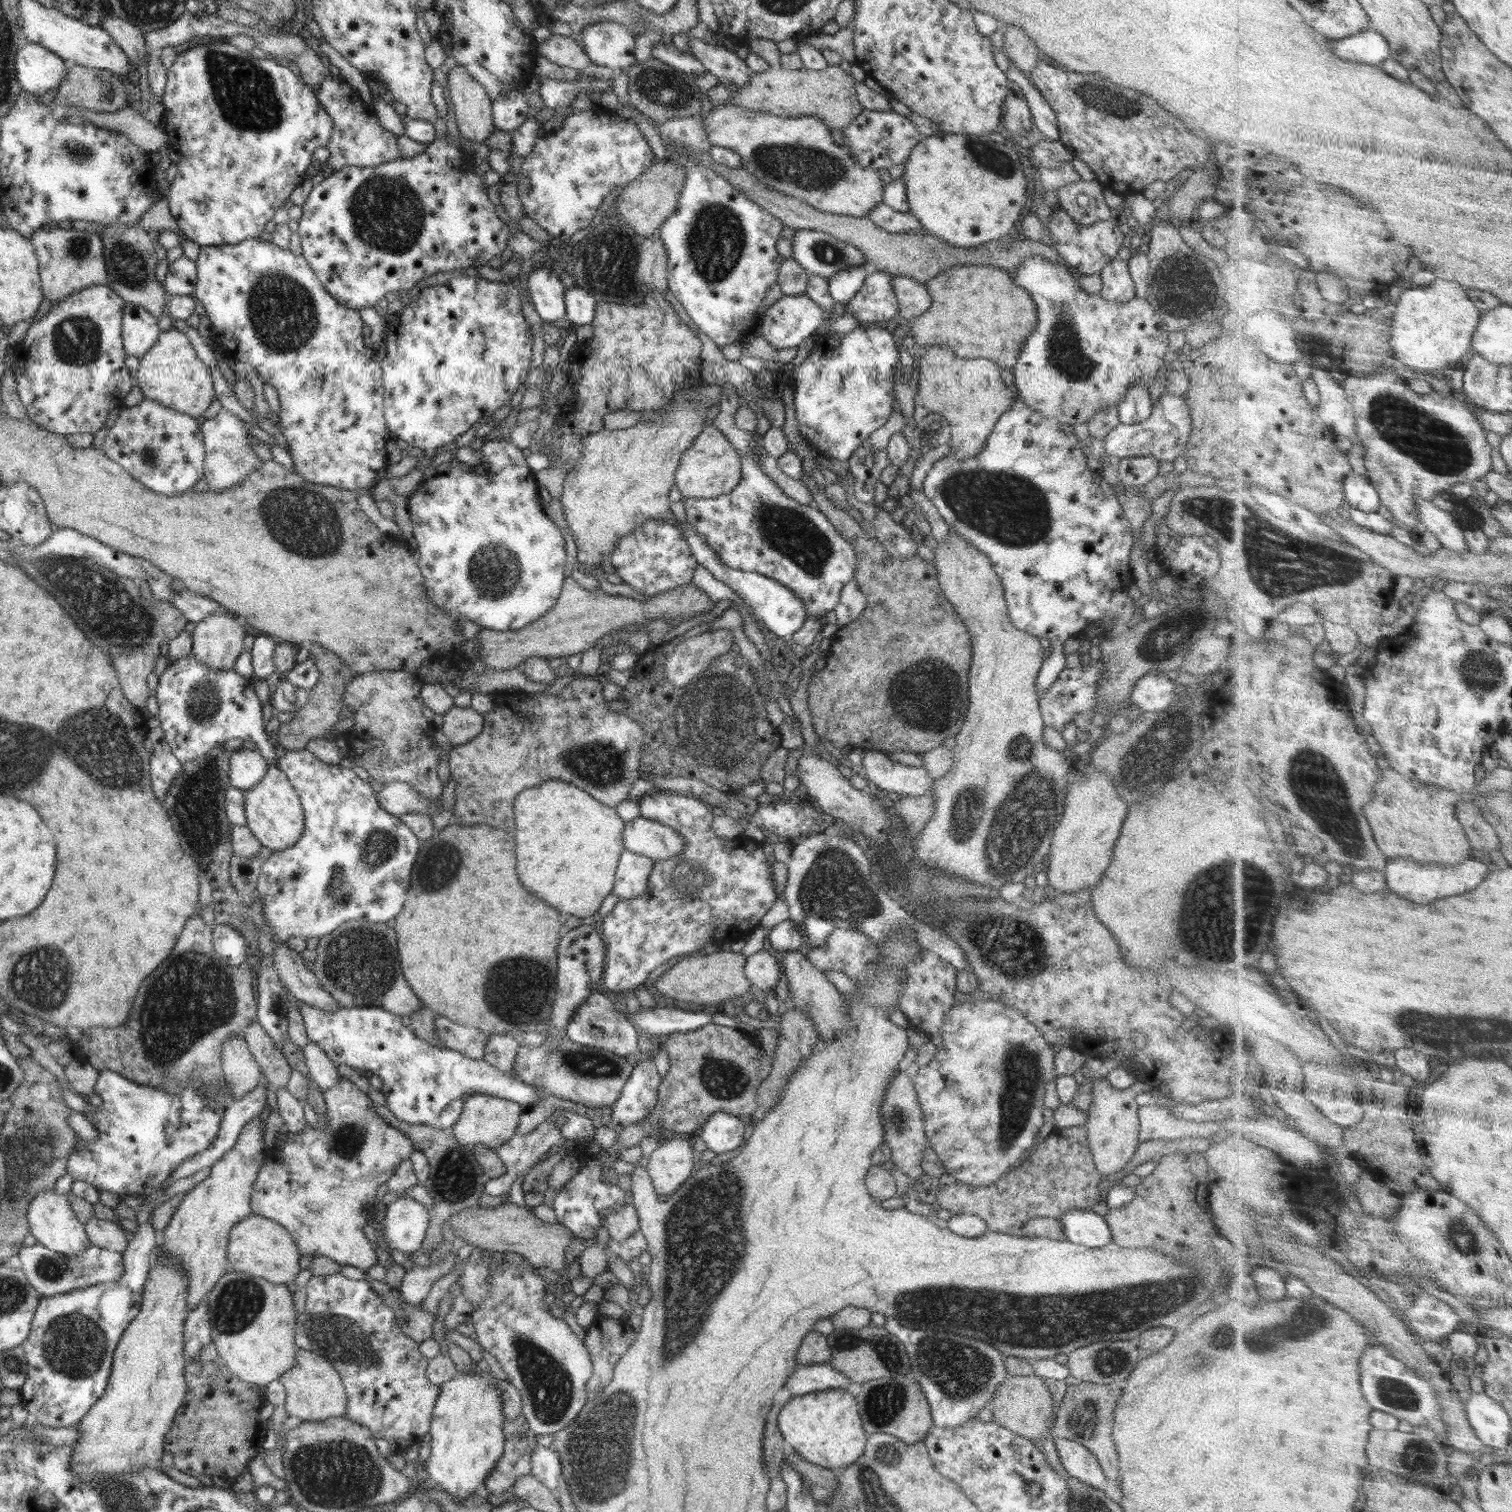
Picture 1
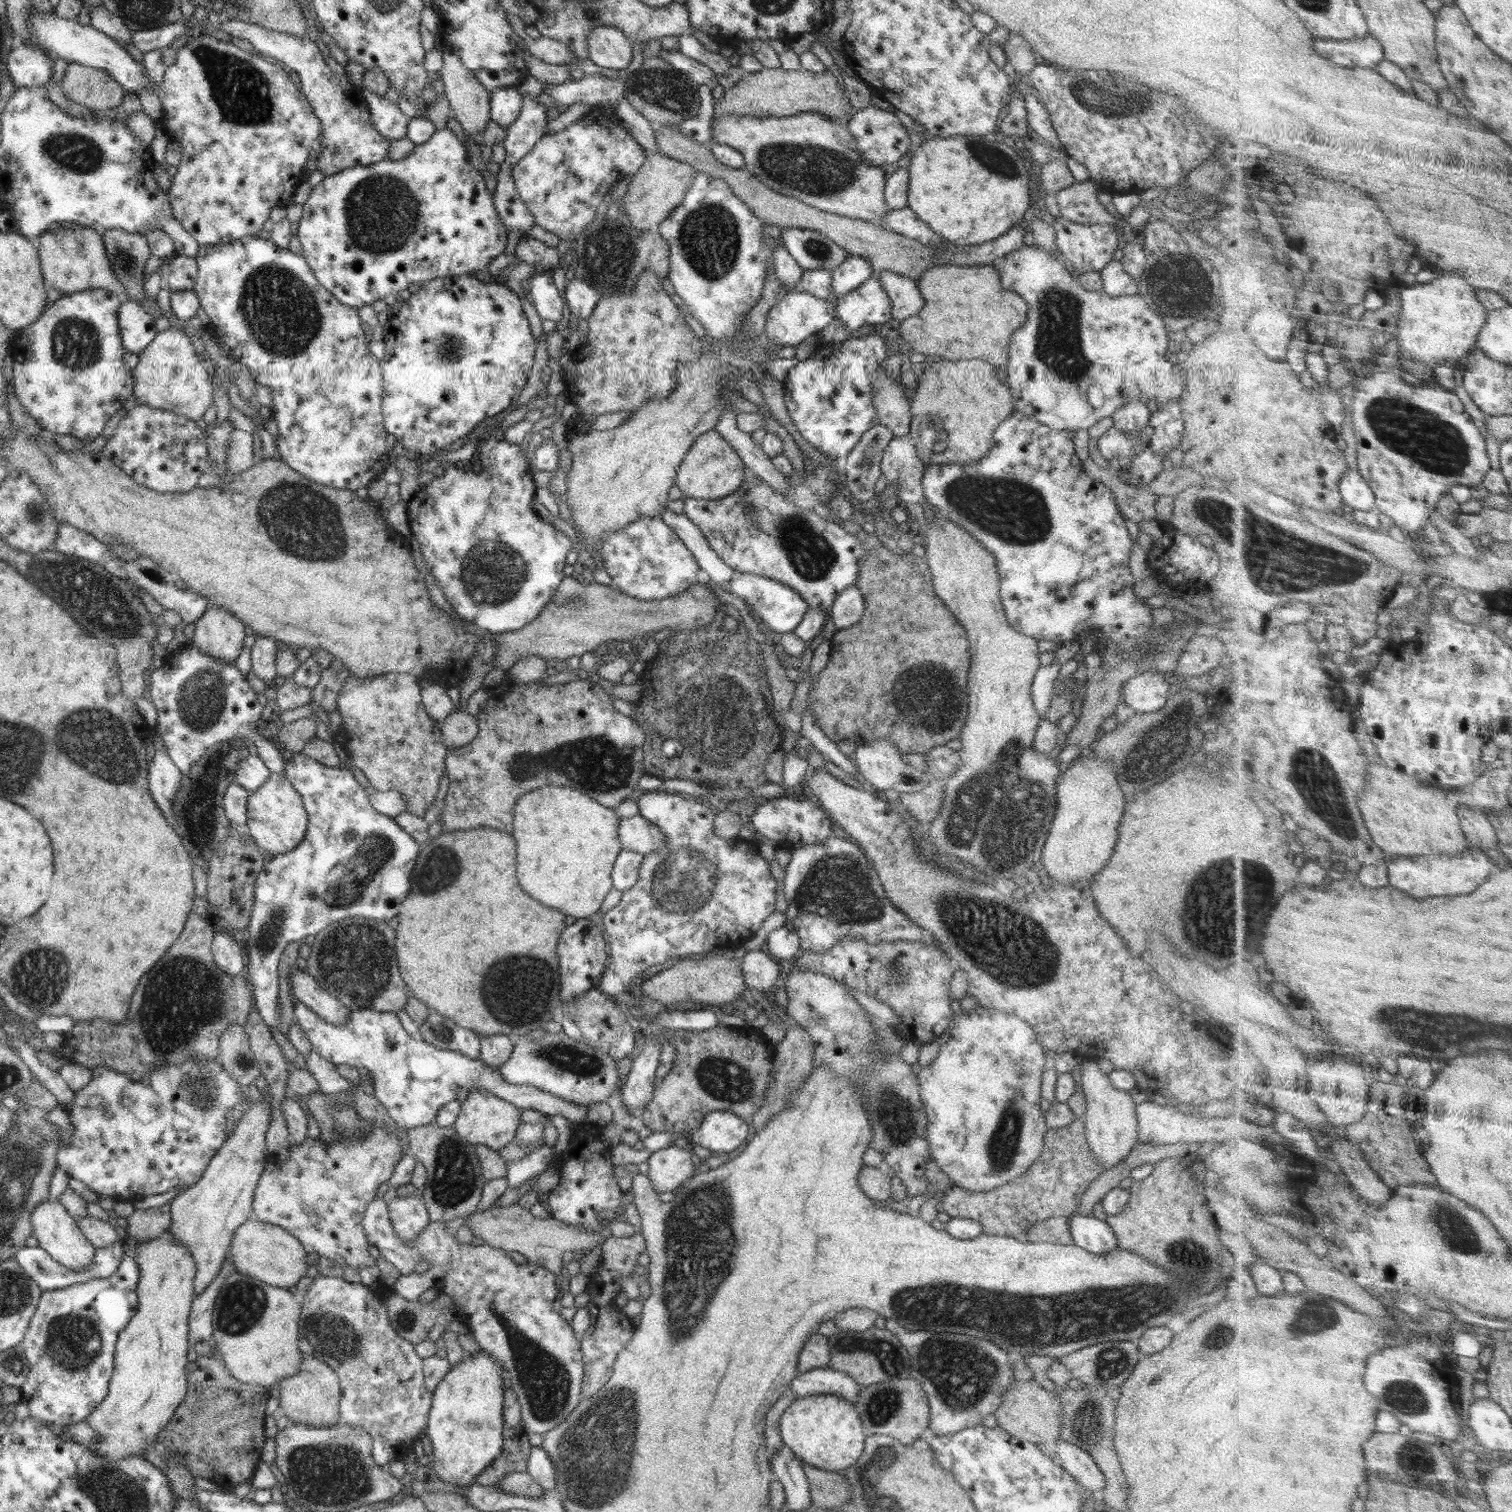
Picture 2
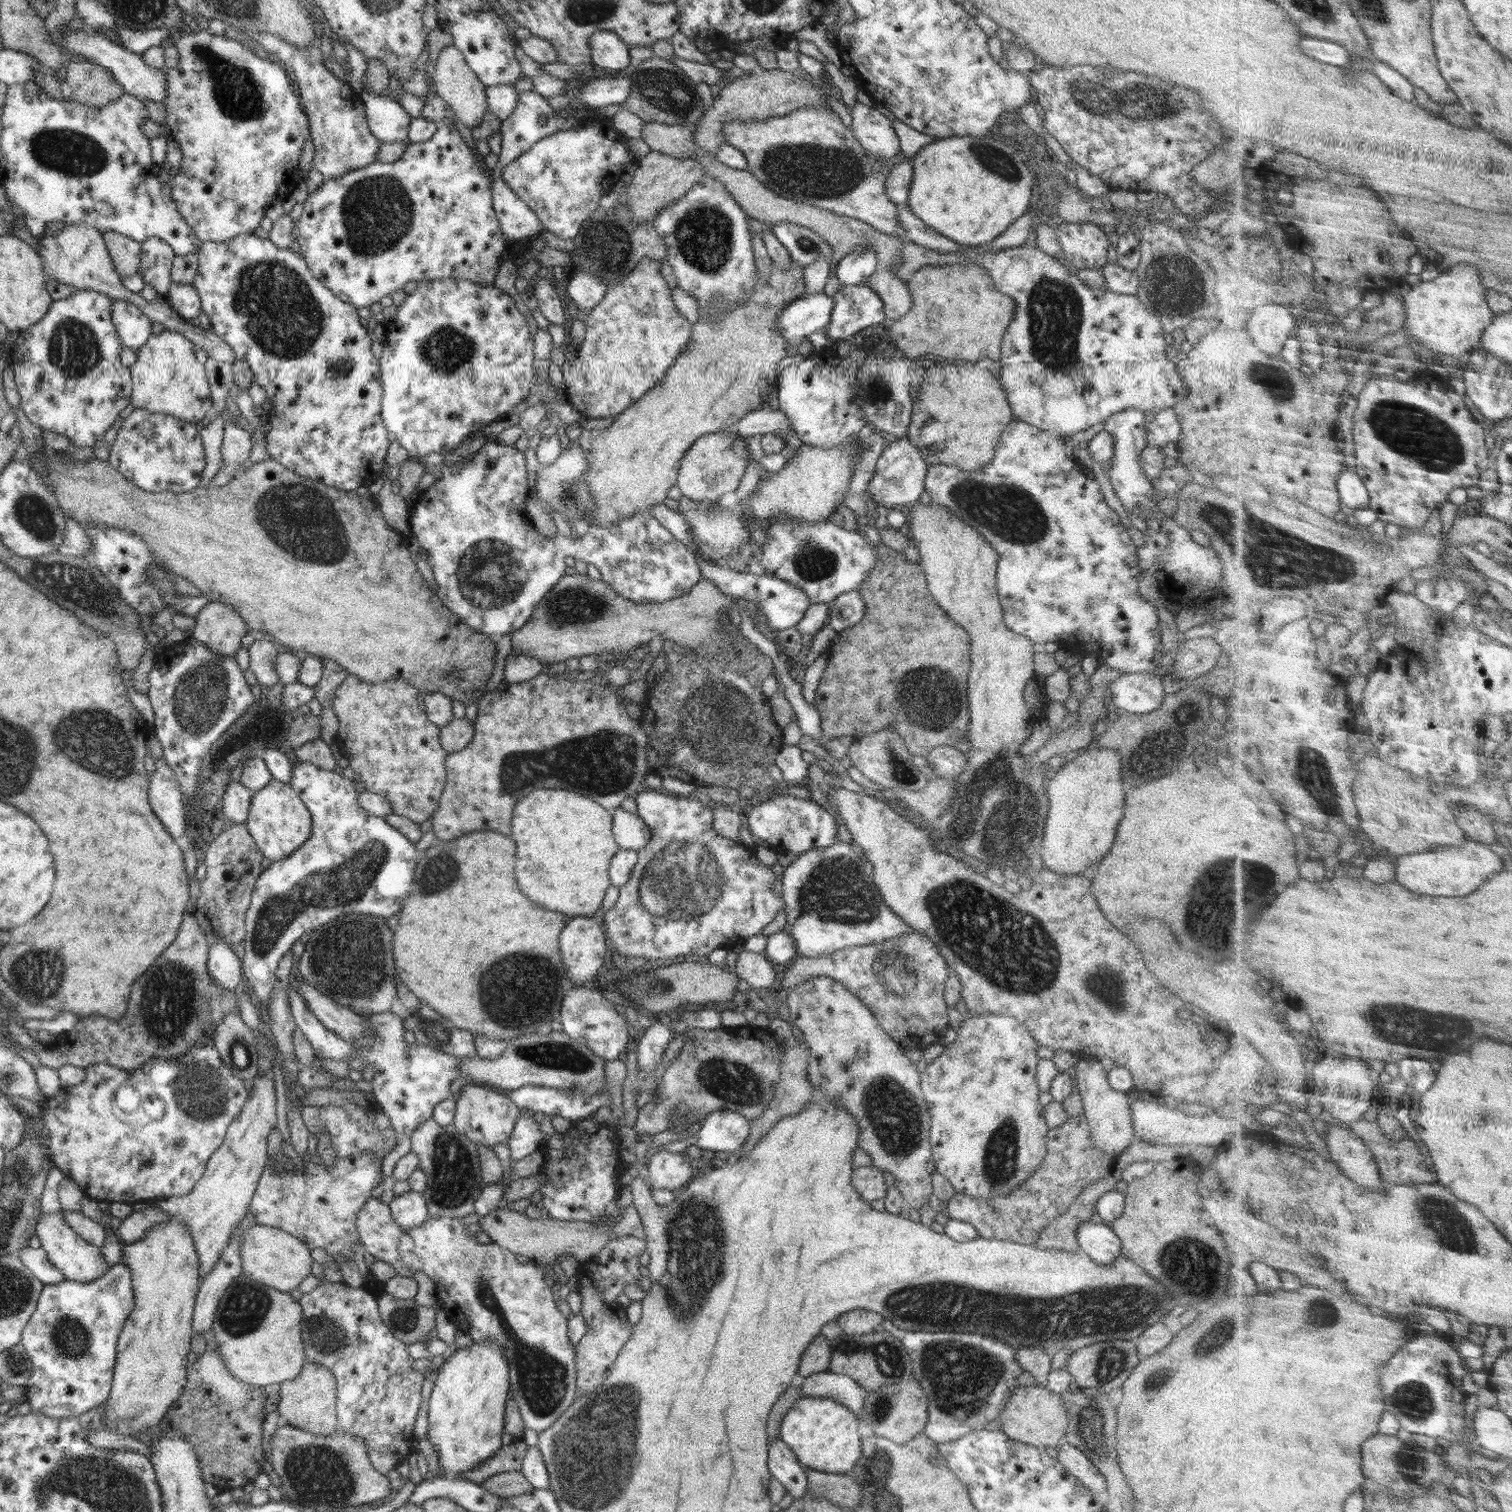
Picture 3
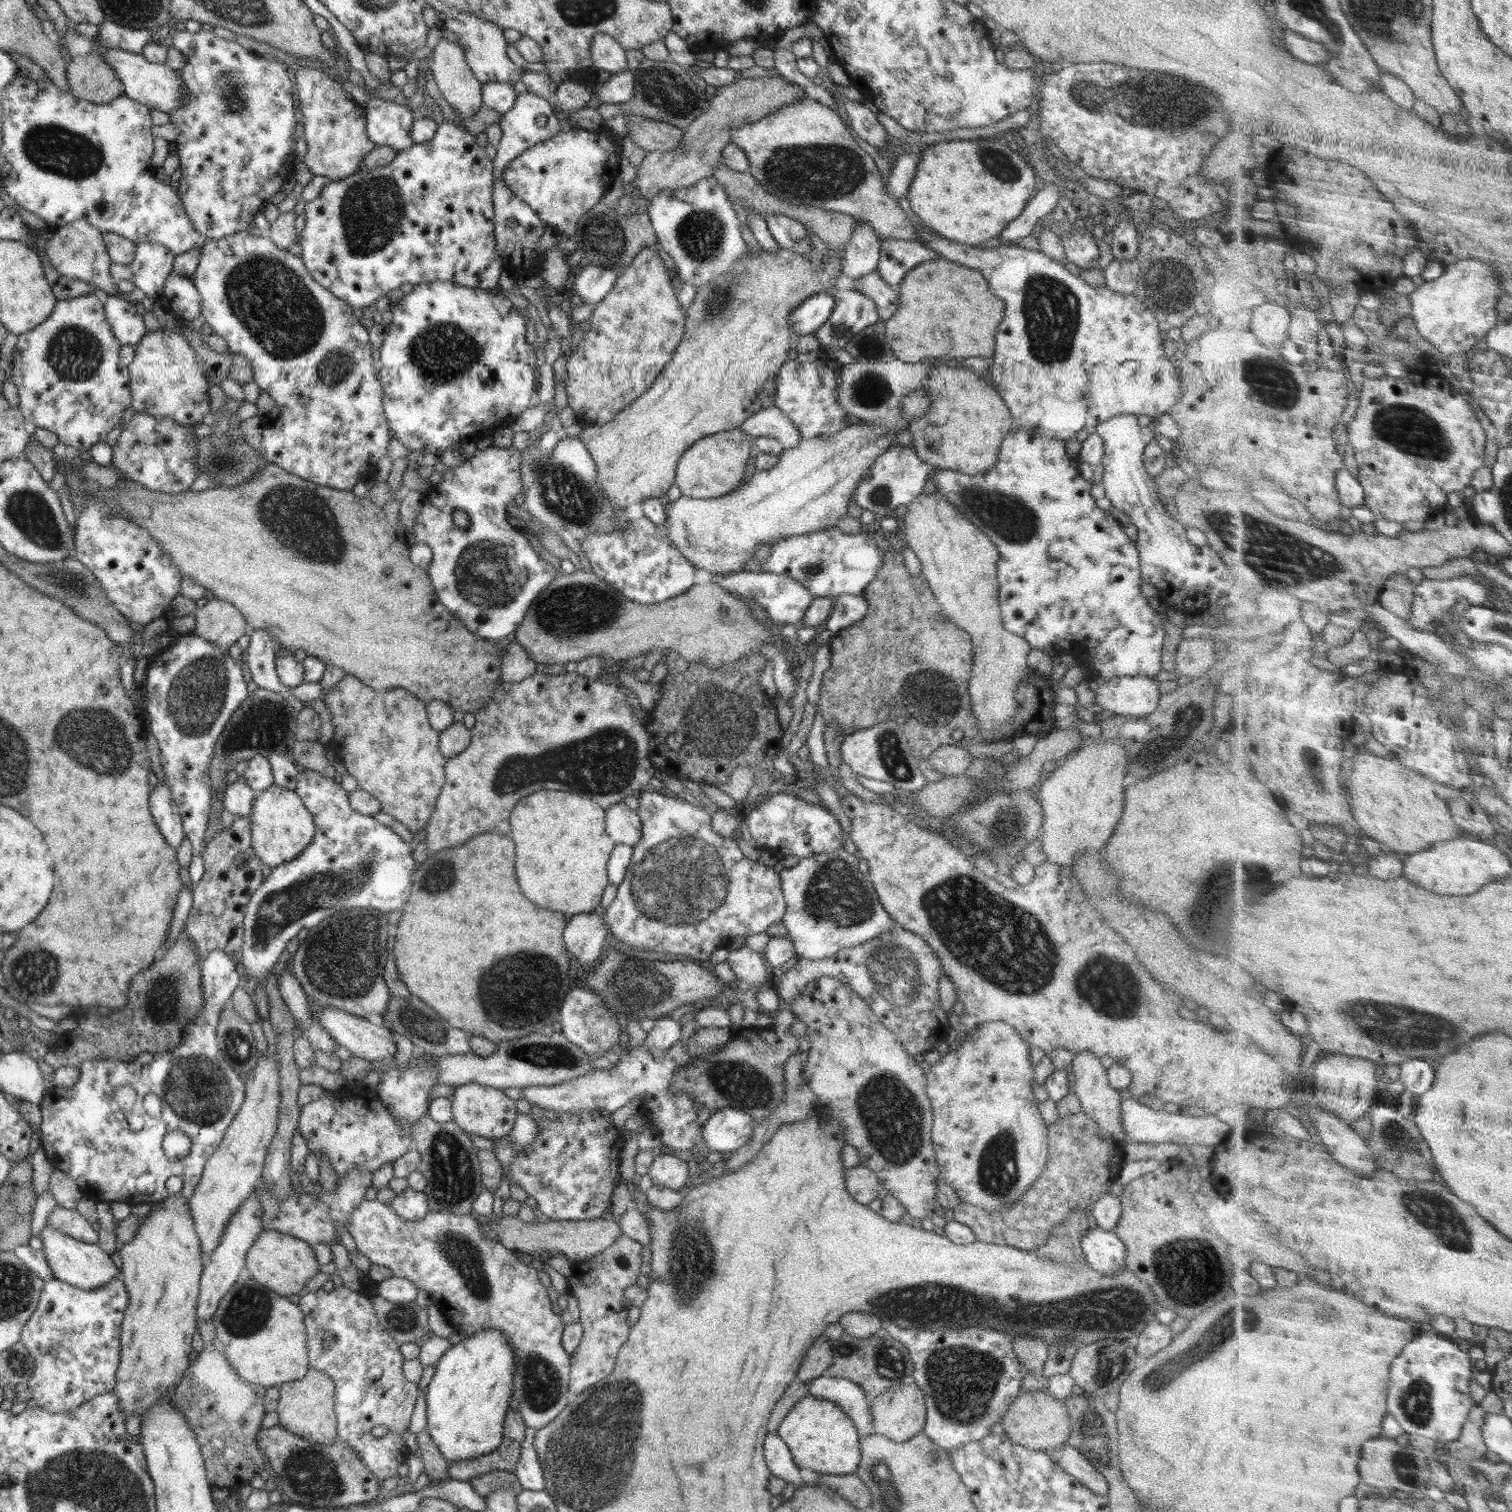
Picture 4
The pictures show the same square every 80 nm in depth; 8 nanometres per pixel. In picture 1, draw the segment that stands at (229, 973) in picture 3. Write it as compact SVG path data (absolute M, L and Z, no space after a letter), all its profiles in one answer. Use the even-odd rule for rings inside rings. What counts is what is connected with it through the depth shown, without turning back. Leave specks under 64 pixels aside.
M226 923L213 927L213 947L221 960L230 966L240 966L249 957L246 954L244 937Z

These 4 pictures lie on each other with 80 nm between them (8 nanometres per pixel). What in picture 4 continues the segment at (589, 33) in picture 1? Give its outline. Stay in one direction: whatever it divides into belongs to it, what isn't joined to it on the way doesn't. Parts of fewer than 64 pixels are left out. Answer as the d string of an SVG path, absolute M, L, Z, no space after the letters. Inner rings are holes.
M602 33L594 35L591 44L591 59L595 69L619 73L627 68L626 52L611 36Z

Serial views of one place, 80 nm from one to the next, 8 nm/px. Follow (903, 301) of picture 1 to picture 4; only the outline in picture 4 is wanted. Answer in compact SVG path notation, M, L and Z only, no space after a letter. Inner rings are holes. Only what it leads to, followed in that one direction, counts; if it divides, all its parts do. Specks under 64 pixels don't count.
M877 271L854 280L853 289L864 293L864 296L876 303L876 311L878 311L881 323L900 310L900 293L886 284Z

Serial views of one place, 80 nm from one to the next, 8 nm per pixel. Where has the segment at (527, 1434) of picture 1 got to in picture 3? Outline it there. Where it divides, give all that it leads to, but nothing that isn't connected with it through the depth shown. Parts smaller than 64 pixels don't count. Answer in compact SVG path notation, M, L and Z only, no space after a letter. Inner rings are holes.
M504 1433L501 1445L494 1456L483 1460L472 1470L461 1474L462 1478L480 1484L483 1480L498 1473L519 1471L528 1445L523 1437Z

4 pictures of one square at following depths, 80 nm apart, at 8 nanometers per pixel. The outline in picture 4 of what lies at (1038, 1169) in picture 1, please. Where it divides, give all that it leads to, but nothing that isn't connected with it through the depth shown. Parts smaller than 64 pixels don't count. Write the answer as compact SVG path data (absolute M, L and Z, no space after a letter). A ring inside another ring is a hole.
M1084 1112L1078 1113L1061 1118L1054 1124L1048 1125L1047 1128L1048 1161L1034 1186L1020 1200L994 1212L988 1212L983 1208L972 1206L966 1201L961 1201L956 1208L949 1211L949 1218L953 1218L956 1222L965 1224L972 1229L972 1232L976 1235L976 1241L1007 1244L1014 1248L1036 1252L1037 1248L1049 1239L1053 1227L1065 1222L1069 1214L1077 1207L1089 1206L1096 1202L1098 1198L1108 1193L1112 1183L1117 1181L1124 1159L1123 1146L1114 1146L1114 1144L1106 1142L1106 1139L1100 1138L1096 1121L1092 1120L1090 1116L1087 1116Z

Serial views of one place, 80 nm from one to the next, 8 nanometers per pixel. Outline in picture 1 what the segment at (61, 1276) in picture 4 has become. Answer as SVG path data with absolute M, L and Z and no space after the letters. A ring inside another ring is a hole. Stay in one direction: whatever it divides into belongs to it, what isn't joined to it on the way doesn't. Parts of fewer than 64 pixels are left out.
M54 1190L42 1191L30 1201L28 1207L29 1230L38 1243L46 1248L72 1257L82 1253L91 1246L84 1225L77 1219L67 1198L67 1193L56 1193Z

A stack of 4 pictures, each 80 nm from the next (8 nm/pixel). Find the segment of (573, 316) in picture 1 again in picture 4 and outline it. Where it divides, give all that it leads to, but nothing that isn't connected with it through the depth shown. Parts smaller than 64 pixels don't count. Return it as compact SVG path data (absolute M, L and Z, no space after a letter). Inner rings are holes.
M588 262L580 268L574 281L574 292L586 306L600 303L612 291L619 272L614 267L602 267Z

